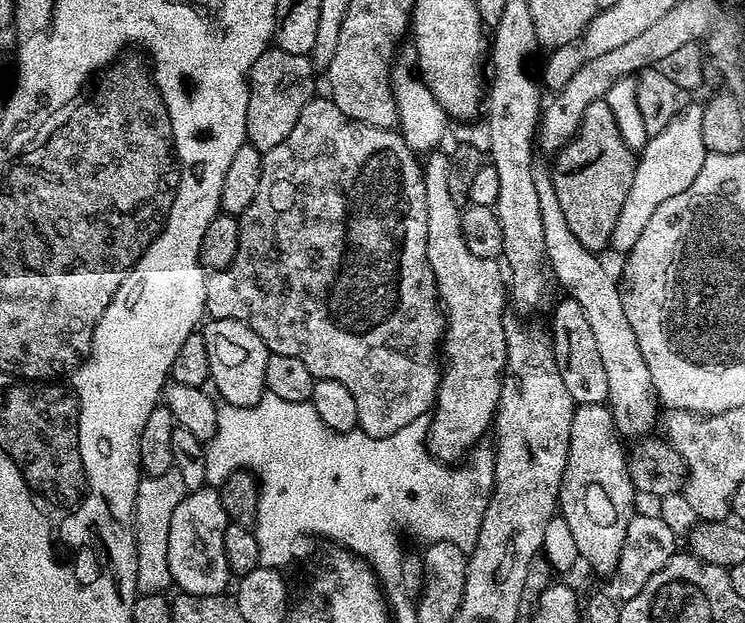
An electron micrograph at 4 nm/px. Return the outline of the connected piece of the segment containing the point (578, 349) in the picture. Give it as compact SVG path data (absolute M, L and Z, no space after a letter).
M569 298L561 299L552 312L552 336L550 335L558 374L562 374L562 382L566 382L566 390L570 390L573 405L604 404L608 398L607 378L601 355L598 354L597 340L594 339L593 331L590 330L578 302Z

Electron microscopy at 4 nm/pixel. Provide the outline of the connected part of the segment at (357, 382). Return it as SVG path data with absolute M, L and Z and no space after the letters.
M313 98L302 110L294 130L290 130L290 134L286 134L278 146L263 153L263 158L262 178L258 178L254 202L250 202L250 206L246 206L238 218L238 254L234 254L234 262L230 262L228 268L213 271L207 277L204 311L214 320L234 318L238 322L246 322L246 326L250 326L250 330L254 330L254 334L266 342L271 355L290 354L300 358L316 380L342 382L342 386L354 394L359 431L374 438L386 438L402 430L402 426L410 426L414 418L425 415L433 407L436 387L442 375L438 349L444 339L444 317L438 307L436 279L426 258L426 190L417 155L399 131L366 126L346 118L346 114L342 114L342 110L338 110L330 98Z

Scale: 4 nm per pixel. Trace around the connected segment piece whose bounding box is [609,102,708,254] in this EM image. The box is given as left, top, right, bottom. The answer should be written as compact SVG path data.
M685 103L684 109L672 119L670 126L666 126L666 130L649 136L648 145L638 153L636 173L624 195L622 210L619 211L618 221L615 222L609 240L611 248L621 254L631 252L658 206L665 200L682 194L686 186L690 186L690 182L698 178L698 170L702 170L702 162L708 156L706 146L702 142L703 113L703 103Z

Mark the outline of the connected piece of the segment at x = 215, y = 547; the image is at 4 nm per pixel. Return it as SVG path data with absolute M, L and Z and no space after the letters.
M215 487L188 492L170 518L170 574L173 585L191 596L218 596L229 591L230 573L222 538L230 521Z

